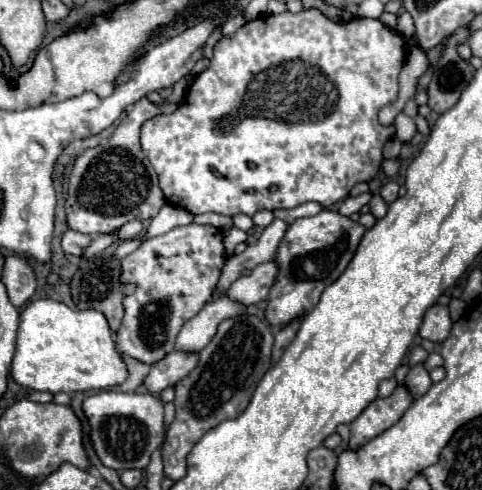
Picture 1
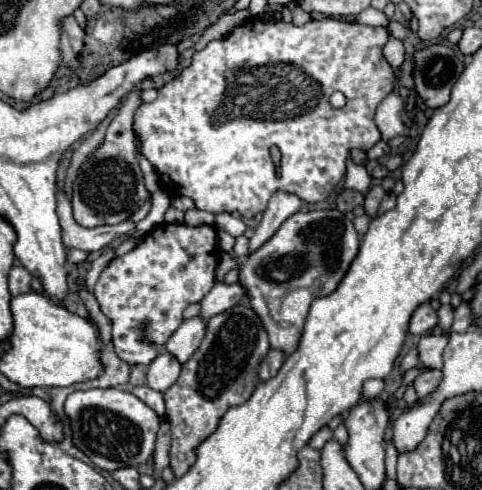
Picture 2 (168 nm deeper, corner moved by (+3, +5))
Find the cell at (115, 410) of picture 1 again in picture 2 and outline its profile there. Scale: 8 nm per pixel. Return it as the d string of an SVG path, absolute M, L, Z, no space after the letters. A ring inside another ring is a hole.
M87 389L75 391L65 401L65 415L71 423L73 443L81 449L93 465L105 471L121 467L137 467L145 463L155 449L155 437L159 431L157 413L147 407L133 393L123 389Z

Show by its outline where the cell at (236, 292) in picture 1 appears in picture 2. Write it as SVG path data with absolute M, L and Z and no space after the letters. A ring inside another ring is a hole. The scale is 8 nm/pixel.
M215 283L215 287L201 299L199 317L207 321L211 315L227 311L227 309L235 307L241 301L243 295L245 295L245 291L243 291L243 287L239 283L233 283L233 285Z

